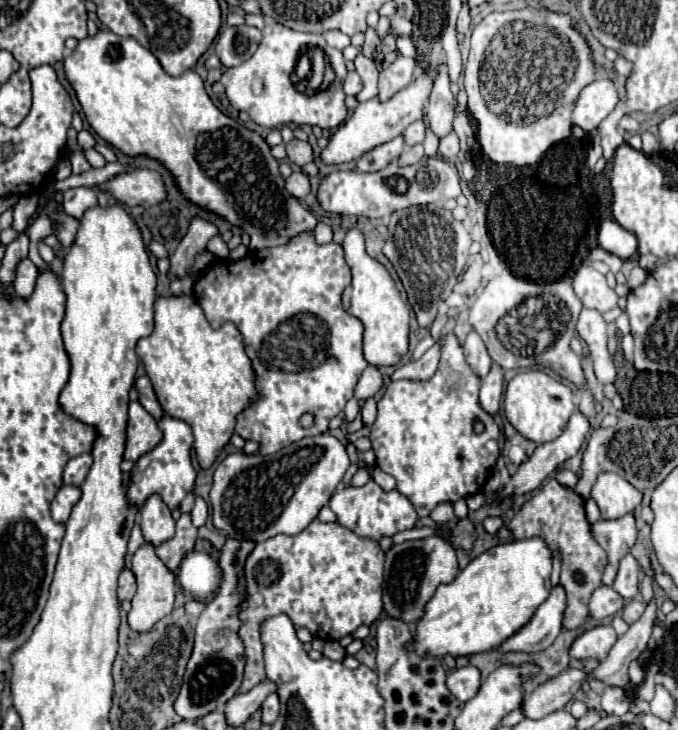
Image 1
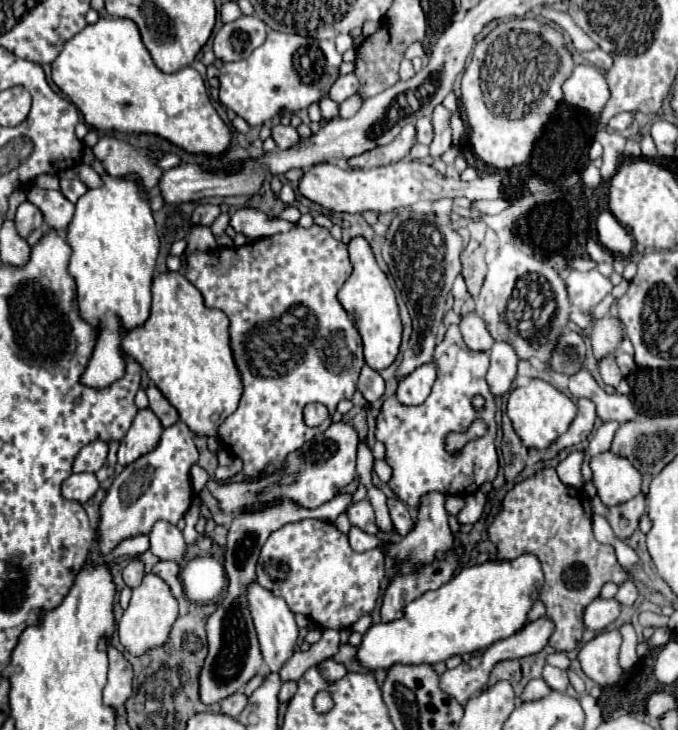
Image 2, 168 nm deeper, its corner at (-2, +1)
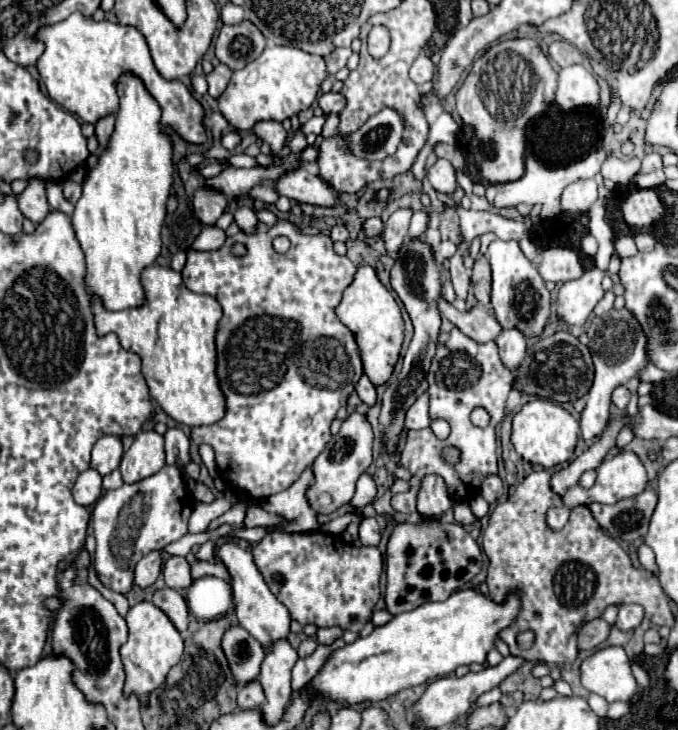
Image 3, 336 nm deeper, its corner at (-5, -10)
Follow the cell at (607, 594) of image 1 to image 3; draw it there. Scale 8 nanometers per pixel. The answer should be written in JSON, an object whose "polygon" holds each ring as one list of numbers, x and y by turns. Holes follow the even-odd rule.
{"polygon":[[602,618,586,622,578,630,578,648,580,650,594,650,598,644,602,644,608,638,608,632,610,632,610,624,606,624]]}

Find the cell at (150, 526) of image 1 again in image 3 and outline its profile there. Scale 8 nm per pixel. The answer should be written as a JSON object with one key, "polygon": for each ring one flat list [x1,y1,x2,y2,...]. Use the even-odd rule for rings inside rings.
{"polygon":[[172,556,170,560,166,560,162,574,164,574,164,582,168,588,186,590,192,584,190,564,182,556]]}

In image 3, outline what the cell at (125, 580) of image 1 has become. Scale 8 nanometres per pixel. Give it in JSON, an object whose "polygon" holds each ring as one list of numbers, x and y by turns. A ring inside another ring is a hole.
{"polygon":[[158,550,146,554,146,556,138,562,138,566,136,566,134,584,136,584,136,586,142,586,142,588,152,586,152,584,156,582,156,578,158,578,160,570,162,570,162,554,160,554]]}

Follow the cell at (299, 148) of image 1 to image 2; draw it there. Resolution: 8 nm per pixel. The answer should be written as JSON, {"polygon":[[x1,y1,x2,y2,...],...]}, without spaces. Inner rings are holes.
{"polygon":[[281,123,273,127,273,139,275,139,279,149,291,149,291,145,297,145,301,141,297,129,293,129,291,125,283,127]]}

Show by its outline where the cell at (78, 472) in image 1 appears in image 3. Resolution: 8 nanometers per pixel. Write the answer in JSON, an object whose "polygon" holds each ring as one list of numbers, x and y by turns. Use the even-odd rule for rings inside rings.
{"polygon":[[102,436,92,448,90,466,98,470,102,476,106,476,120,466,122,454,124,454,124,448,122,448,120,436]]}

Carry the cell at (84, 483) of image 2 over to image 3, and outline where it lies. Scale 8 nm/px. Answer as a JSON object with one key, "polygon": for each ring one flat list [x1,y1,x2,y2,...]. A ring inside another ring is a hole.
{"polygon":[[90,468,82,472,74,484,72,494,80,506,92,506,102,494,102,476,98,474,98,470]]}

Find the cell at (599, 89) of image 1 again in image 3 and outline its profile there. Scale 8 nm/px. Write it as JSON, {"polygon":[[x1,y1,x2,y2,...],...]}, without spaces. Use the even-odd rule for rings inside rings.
{"polygon":[[582,64,560,68,554,102,564,110,596,106,600,102,600,88,596,78]]}

